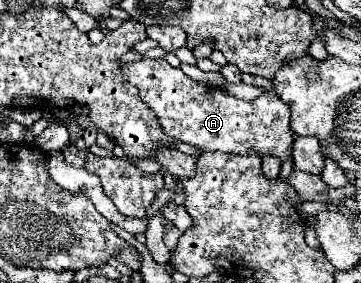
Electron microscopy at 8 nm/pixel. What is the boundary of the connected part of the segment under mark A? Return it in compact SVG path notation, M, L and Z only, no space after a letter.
M164 58L138 60L122 66L122 76L138 86L142 102L154 110L160 128L166 136L192 144L202 152L234 152L248 154L254 148L260 156L272 154L280 160L292 160L292 130L290 108L274 94L266 92L252 102L238 100L222 88L198 84L190 80L180 68L170 66Z

